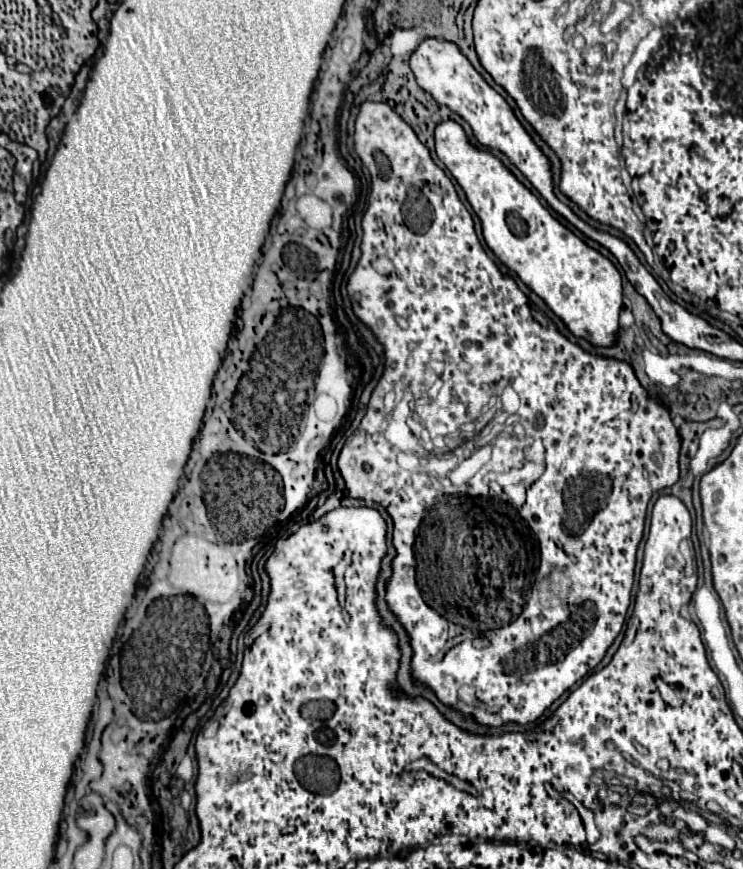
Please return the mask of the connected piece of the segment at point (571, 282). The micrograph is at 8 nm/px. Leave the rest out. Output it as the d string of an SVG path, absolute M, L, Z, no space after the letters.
M446 119L436 125L434 131L436 139L436 155L446 165L446 169L452 173L452 177L458 181L458 185L464 189L468 203L472 205L474 213L482 221L482 235L486 245L492 249L492 253L508 267L512 269L538 297L546 301L546 305L566 323L566 327L576 337L590 339L594 345L614 345L616 333L618 333L618 313L622 309L622 281L618 269L612 265L608 257L604 257L600 251L588 247L580 237L576 237L568 227L564 227L556 217L548 213L536 199L536 195L526 189L506 167L504 163L492 155L490 151L484 151L480 147L474 147L464 129L454 121Z

